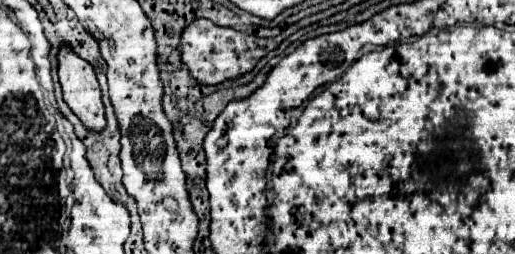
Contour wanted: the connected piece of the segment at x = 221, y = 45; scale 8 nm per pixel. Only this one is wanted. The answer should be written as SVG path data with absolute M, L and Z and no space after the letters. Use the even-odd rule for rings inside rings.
M197 18L193 20L181 32L181 62L187 66L191 76L199 84L219 84L229 78L237 78L249 70L255 68L255 64L277 46L273 38L259 38L259 36L249 36L243 32L237 32L233 28L223 28L215 26L207 18ZM193 28L193 30L187 30Z

